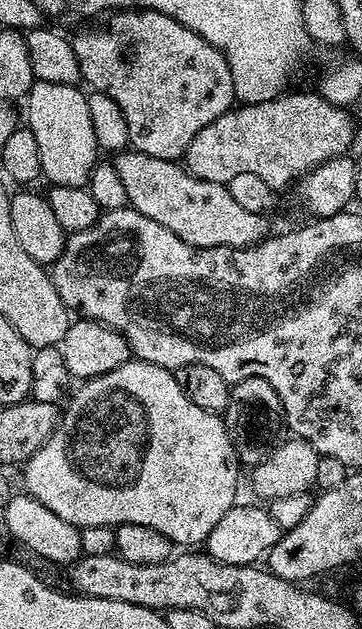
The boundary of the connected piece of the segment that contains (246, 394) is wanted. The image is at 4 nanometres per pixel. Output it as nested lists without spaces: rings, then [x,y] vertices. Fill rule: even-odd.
[[[248,377],[231,386],[224,418],[239,464],[246,466],[247,463],[247,468],[250,469],[271,455],[283,438],[286,427],[286,418],[280,405],[280,397],[276,397],[276,389],[272,389],[272,385],[268,385],[268,381],[260,377]]]

